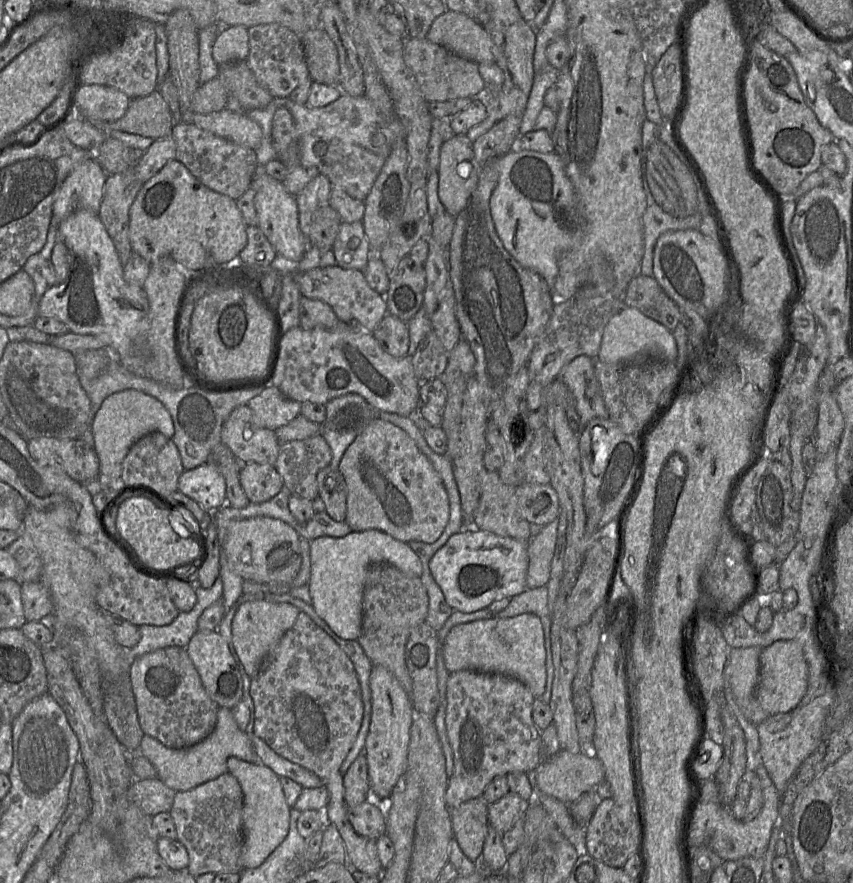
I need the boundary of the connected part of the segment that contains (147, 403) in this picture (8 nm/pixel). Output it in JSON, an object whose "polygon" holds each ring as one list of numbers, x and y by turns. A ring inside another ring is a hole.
{"polygon":[[128,389,113,393,102,402,92,420,91,432,99,459,100,475,104,480,109,480,121,477,124,458,136,441,151,432,160,432,172,439,175,429,170,413,158,399]]}

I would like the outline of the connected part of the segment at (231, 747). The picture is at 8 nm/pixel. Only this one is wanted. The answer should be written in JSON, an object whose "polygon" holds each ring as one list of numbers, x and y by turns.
{"polygon":[[218,709,216,726,211,734,199,743,186,748,170,748,150,735,143,735,139,752,154,766,157,778,166,786,179,791,190,790,208,780,212,780,227,772,227,760,236,757,243,761,257,763,258,756,253,744,241,730,232,713,232,709]]}

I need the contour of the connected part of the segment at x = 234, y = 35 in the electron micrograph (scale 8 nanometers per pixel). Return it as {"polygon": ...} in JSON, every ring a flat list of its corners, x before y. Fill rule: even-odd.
{"polygon":[[233,26,223,31,212,47,212,56,218,65,246,61,248,54,248,28,244,26]]}

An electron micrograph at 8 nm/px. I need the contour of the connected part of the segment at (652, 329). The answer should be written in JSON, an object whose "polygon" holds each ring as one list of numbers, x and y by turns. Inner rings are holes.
{"polygon":[[623,307,606,325,598,360,609,364,622,364,642,359,673,362,678,357,678,348,673,331,647,317,636,308]]}

